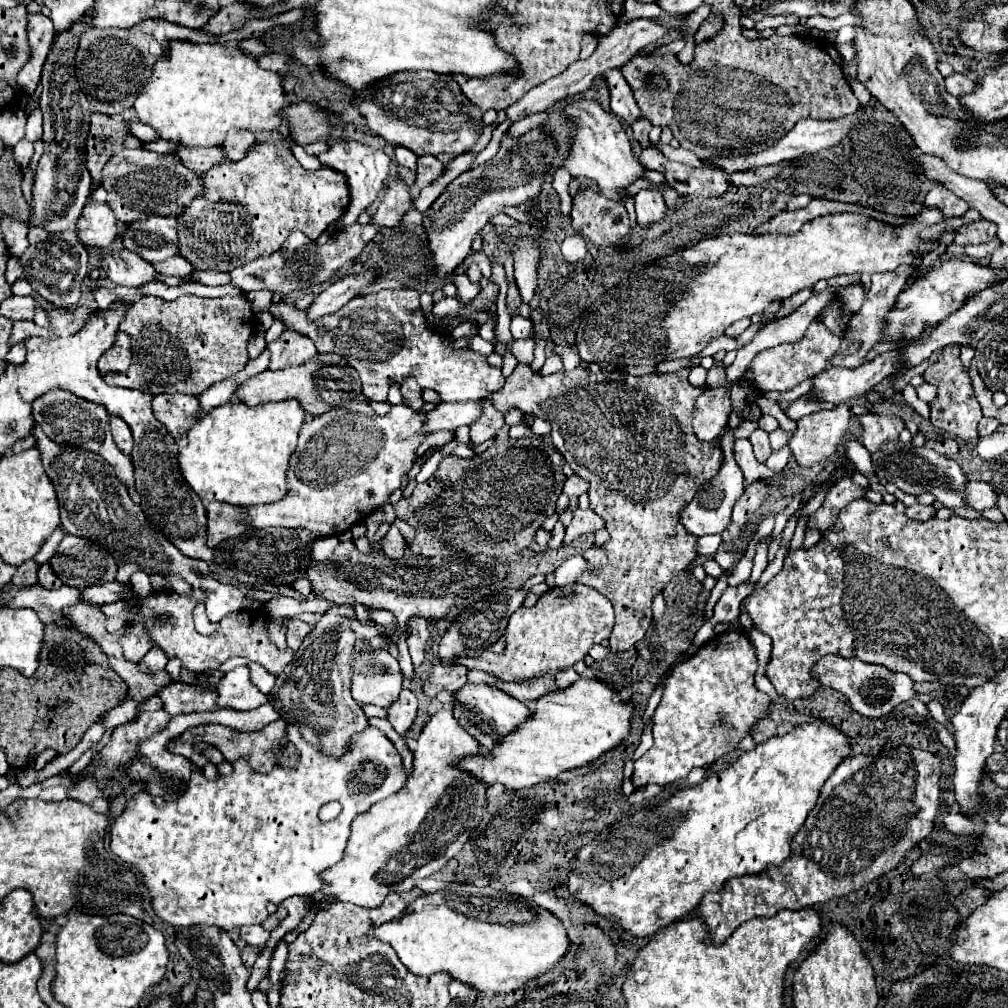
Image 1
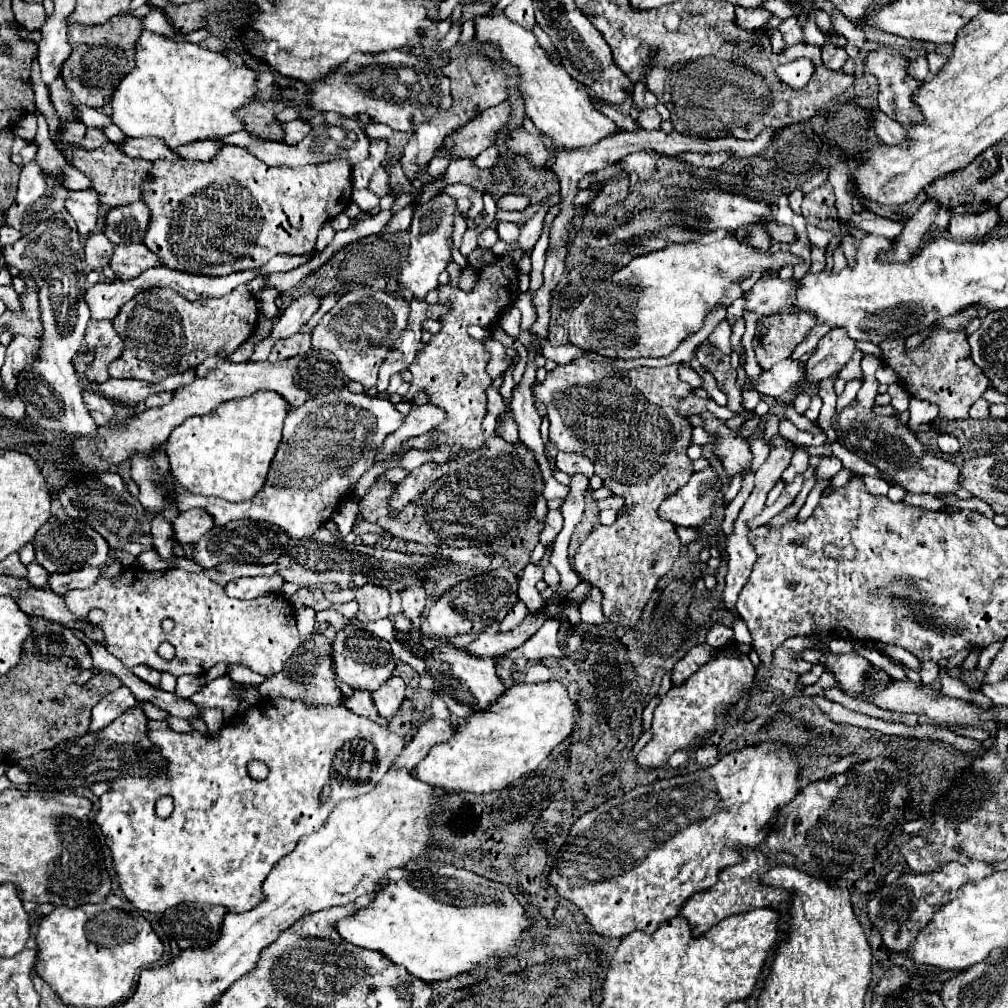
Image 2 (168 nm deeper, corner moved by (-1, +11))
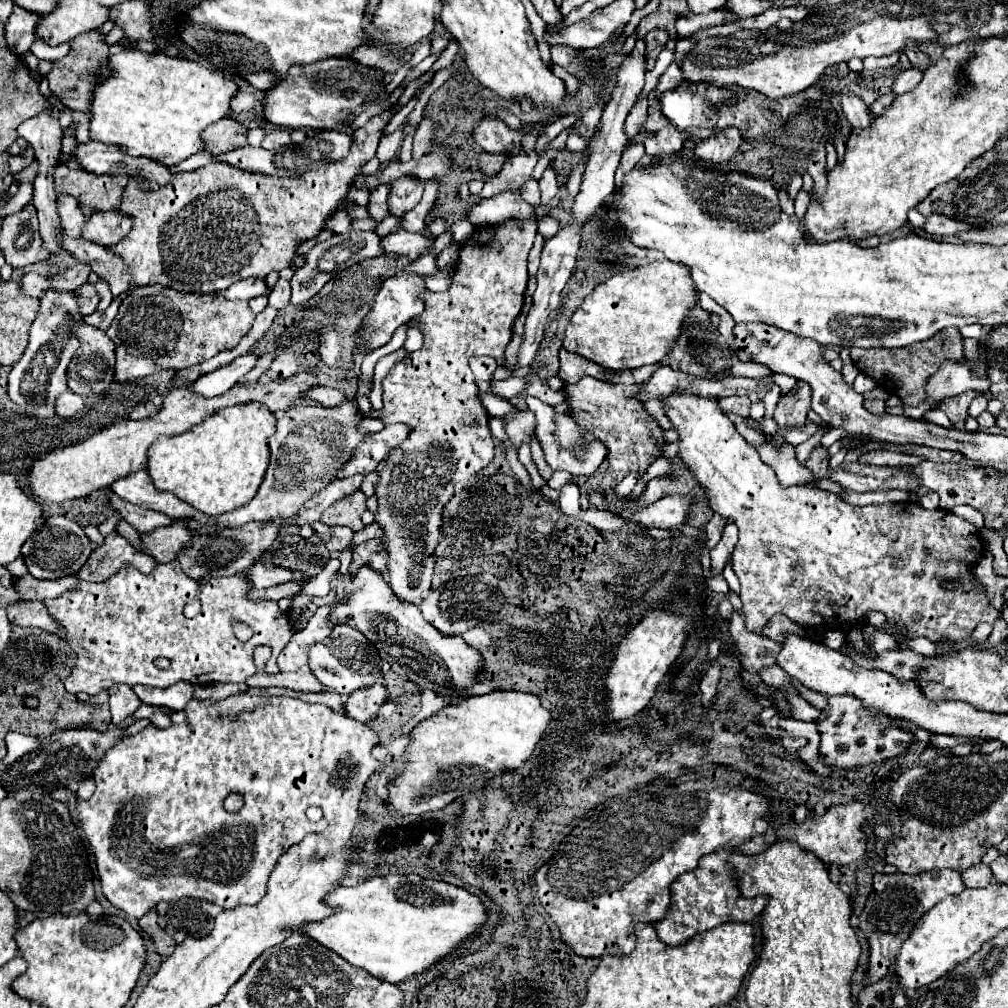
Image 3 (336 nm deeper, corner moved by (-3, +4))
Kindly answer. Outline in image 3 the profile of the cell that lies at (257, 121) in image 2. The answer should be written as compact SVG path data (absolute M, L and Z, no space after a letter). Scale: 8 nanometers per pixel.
M223 117L211 127L207 127L201 133L201 139L205 141L205 151L211 153L223 153L231 151L231 147L243 147L245 145L245 129L239 121L231 117Z

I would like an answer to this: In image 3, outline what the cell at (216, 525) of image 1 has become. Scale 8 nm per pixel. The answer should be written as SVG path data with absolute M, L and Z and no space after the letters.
M181 523L155 529L151 533L139 533L141 553L153 557L157 563L169 563L181 551L181 545L191 537Z

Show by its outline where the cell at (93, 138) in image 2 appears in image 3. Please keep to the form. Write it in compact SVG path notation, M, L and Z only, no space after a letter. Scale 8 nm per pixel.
M36 159L20 174L18 174L15 178L17 184L21 184L22 182L33 182L34 178L37 175L38 171L38 163Z

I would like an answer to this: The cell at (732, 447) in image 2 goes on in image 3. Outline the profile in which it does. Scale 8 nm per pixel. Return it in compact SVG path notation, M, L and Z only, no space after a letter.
M675 391L667 397L659 397L659 401L663 403L663 413L679 433L677 457L705 489L709 507L739 527L733 571L741 581L741 603L749 631L761 633L763 625L775 613L787 615L801 627L843 629L845 625L861 623L865 613L881 611L885 617L907 623L911 637L927 637L939 643L943 639L963 641L979 621L997 621L999 611L989 605L985 591L963 593L961 589L945 591L941 587L941 579L959 579L971 573L971 567L983 555L983 541L969 521L947 509L929 511L911 501L855 507L819 487L793 485L785 489L777 481L775 471L759 459L755 447L737 433L717 399Z

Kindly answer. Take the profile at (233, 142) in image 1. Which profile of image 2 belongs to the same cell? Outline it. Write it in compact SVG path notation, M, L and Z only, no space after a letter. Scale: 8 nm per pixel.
M219 138L209 140L195 140L191 144L185 144L181 148L175 148L175 152L185 160L211 160L219 150L223 148L223 142Z

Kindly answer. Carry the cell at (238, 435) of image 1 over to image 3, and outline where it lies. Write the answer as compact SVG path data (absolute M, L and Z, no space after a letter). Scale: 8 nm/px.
M241 403L215 411L211 417L203 419L199 425L175 437L159 437L147 451L147 473L157 491L167 491L189 503L193 509L213 517L233 509L243 507L243 503L255 497L263 471L267 471L269 451L267 437L275 431L275 417L261 403Z

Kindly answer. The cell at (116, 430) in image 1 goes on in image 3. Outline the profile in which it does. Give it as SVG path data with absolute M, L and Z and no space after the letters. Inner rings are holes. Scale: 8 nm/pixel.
M70 390L59 395L55 403L57 415L62 419L74 419L78 413L85 410L83 397L77 395ZM73 403L73 404L68 404Z

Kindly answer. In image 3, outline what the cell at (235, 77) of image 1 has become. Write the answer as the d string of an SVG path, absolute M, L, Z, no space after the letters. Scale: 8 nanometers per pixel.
M119 51L111 53L107 67L111 73L95 85L91 93L91 123L89 137L99 143L115 145L131 157L149 157L167 167L177 165L179 161L199 153L203 149L201 131L229 115L229 103L237 93L237 85L223 75L181 57L167 57L163 53L151 55L141 51Z

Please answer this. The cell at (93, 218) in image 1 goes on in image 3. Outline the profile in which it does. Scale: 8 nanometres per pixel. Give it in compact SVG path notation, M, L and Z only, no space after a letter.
M57 195L57 213L61 219L61 227L69 237L81 237L81 227L83 227L83 213L79 209L79 203L71 199L69 195Z

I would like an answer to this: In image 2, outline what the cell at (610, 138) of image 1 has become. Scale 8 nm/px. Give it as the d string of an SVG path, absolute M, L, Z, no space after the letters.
M497 14L493 18L489 16L479 16L475 18L475 36L481 42L491 42L497 44L499 50L503 52L503 60L507 60L511 66L515 66L523 78L521 82L521 92L525 96L525 106L527 114L533 120L533 124L541 130L541 134L549 136L557 150L569 152L575 148L587 148L597 144L601 138L613 136L619 132L619 126L607 118L603 112L599 112L589 96L589 88L573 80L565 68L555 66L549 62L547 54L539 46L537 38L533 32L521 28L515 22L509 22L505 14Z

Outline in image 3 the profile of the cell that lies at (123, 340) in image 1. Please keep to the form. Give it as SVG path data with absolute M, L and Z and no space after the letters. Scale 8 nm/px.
M81 325L75 329L75 335L81 343L81 347L75 351L71 365L67 367L67 387L77 393L77 395L99 395L107 393L111 383L113 383L113 369L115 369L115 343L107 339L107 333L91 327L91 325Z

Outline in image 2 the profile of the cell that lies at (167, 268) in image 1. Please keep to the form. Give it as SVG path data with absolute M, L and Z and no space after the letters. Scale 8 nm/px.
M125 244L125 246L115 246L111 268L121 280L133 280L147 268L161 264L163 264L161 256L151 252L145 244Z

